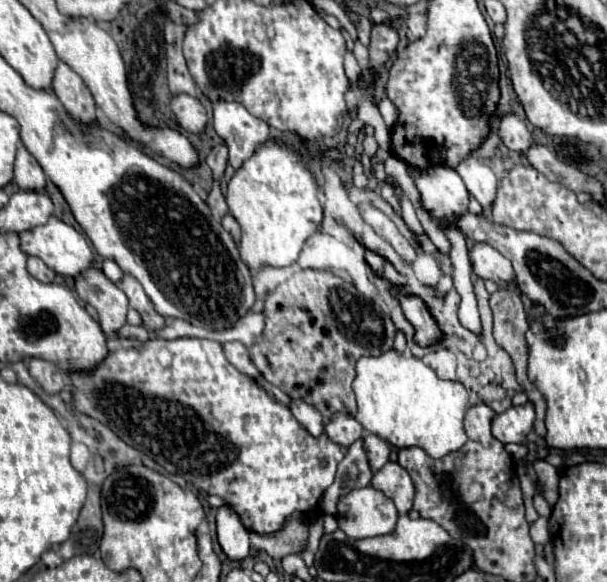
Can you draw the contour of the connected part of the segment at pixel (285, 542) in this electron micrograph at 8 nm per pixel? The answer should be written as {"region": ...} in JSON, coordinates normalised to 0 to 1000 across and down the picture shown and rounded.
{"region":[[[481,883],[471,904],[455,918],[412,918],[418,942],[442,948],[451,962],[465,962],[474,952],[498,952],[507,938],[507,904],[498,883]]]}

